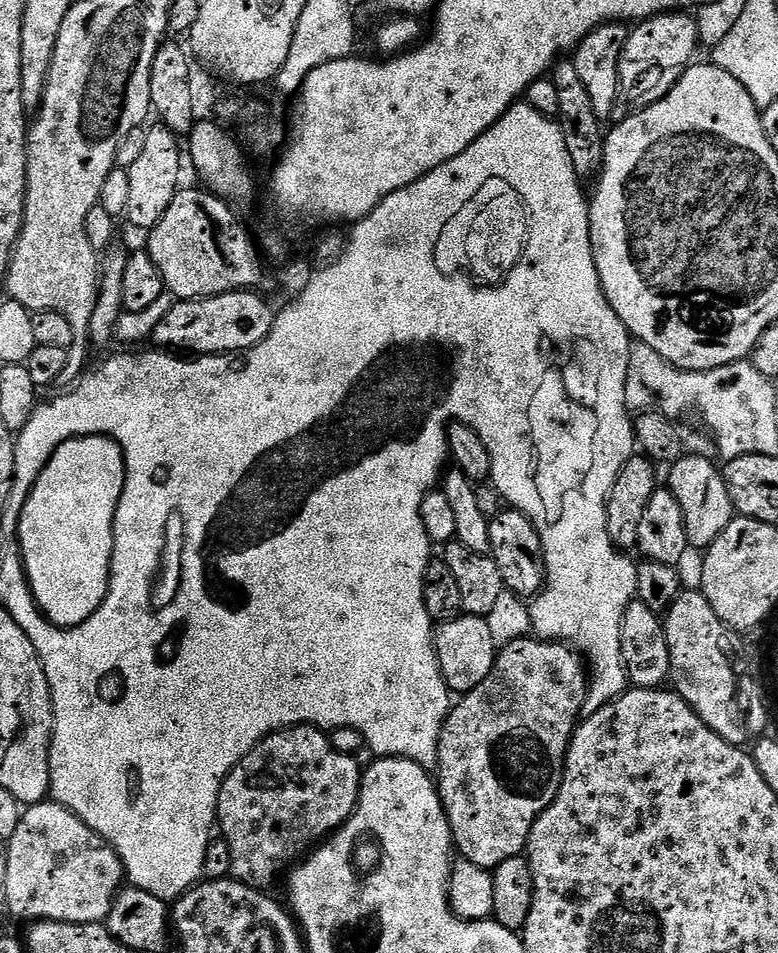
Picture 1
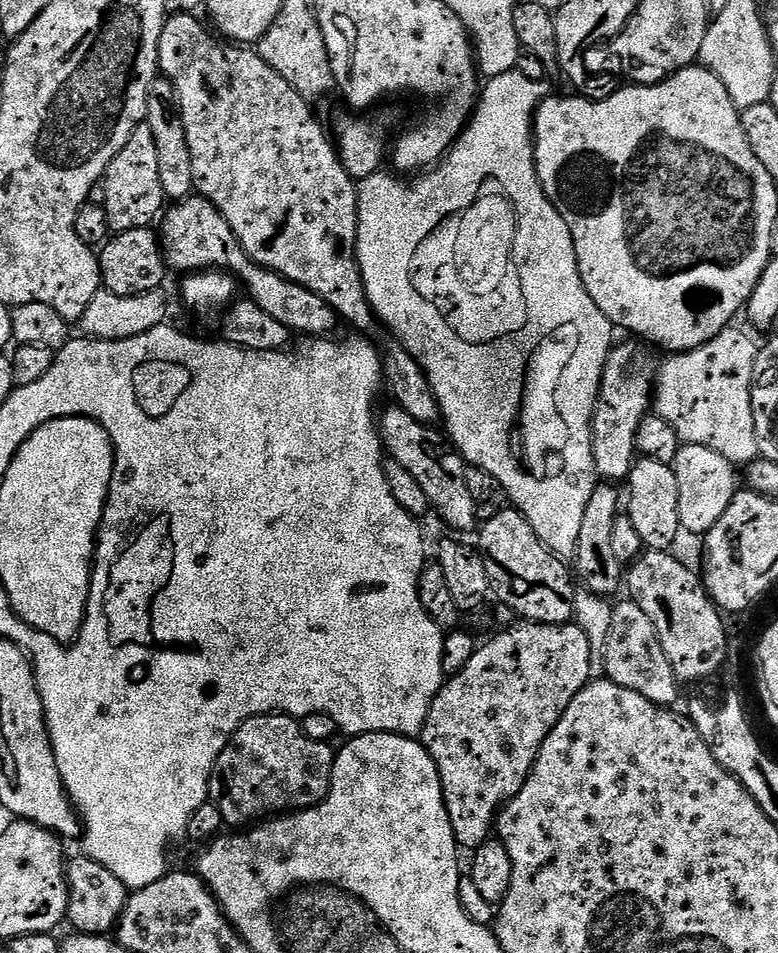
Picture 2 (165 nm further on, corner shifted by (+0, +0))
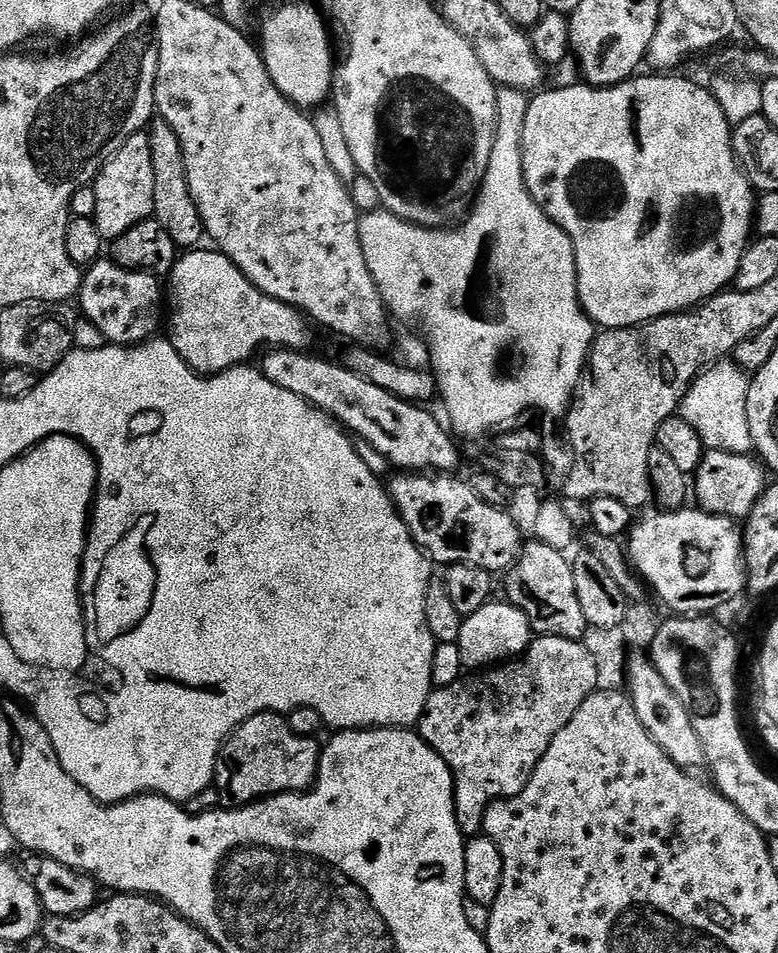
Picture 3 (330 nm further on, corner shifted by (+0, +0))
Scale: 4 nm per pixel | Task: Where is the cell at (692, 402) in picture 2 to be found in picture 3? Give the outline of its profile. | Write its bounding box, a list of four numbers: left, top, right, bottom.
[678,358,753,456]

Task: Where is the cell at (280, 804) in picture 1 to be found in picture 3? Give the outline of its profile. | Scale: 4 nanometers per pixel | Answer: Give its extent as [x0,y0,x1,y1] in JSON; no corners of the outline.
[214,712,321,808]

